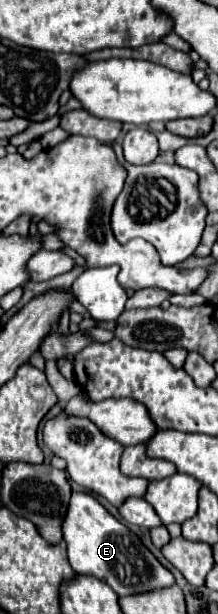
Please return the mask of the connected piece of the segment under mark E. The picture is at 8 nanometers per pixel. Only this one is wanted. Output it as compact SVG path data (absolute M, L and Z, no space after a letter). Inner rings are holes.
M73 491L65 519L63 519L63 539L67 543L67 557L69 563L73 567L75 573L85 573L85 575L95 575L101 581L105 581L119 597L125 595L133 595L133 593L145 593L145 591L153 591L153 589L161 589L163 585L173 585L175 579L173 575L153 557L153 553L141 543L141 539L129 531L129 527L125 527L123 523L119 523L93 495L89 493L79 493Z

